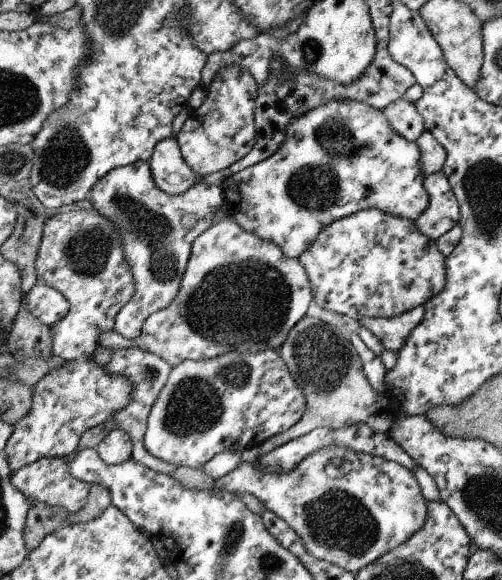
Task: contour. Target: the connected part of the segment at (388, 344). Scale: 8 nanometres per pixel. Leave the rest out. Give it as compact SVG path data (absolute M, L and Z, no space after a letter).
M423 305L395 317L371 317L359 320L360 326L369 329L385 349L397 353L409 339L410 333L422 323Z

